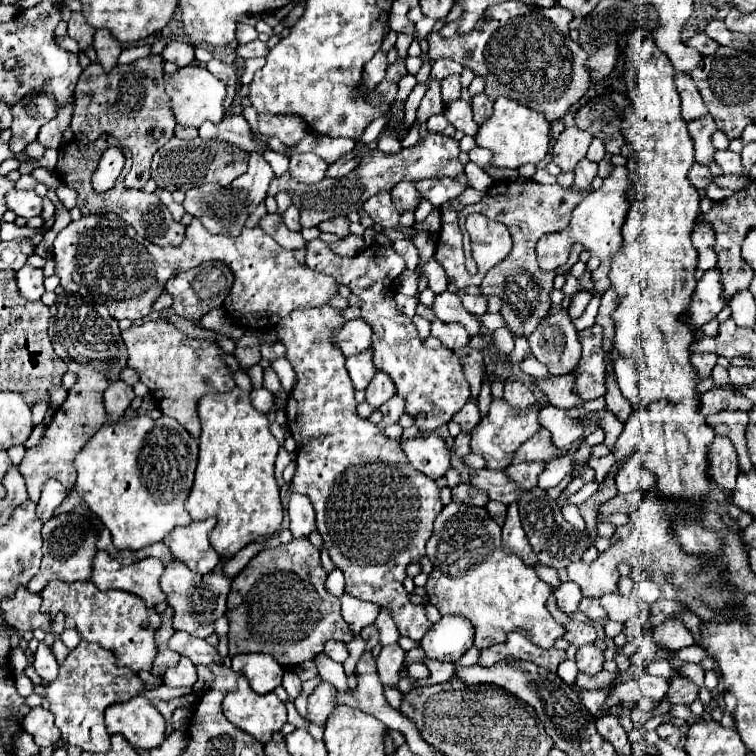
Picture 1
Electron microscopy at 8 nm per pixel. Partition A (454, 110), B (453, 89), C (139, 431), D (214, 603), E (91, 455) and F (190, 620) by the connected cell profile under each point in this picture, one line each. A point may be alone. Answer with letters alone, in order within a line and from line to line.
A
B
C E
D F

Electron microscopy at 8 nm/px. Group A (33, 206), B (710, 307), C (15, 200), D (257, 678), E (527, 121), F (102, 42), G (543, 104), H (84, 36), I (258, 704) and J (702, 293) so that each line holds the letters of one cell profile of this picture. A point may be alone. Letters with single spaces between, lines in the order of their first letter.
A C
B J
D
E
F
G
H
I

